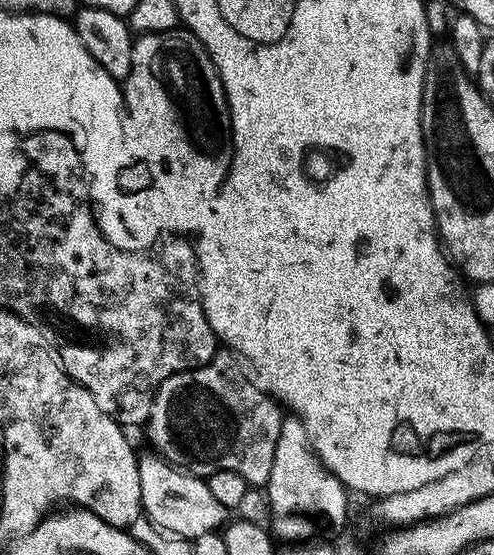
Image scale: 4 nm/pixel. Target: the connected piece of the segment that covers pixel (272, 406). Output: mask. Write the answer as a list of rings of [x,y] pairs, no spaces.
[[[219,352],[208,364],[168,375],[154,395],[148,431],[154,445],[151,447],[167,462],[179,461],[179,434],[184,441],[198,441],[200,449],[211,450],[221,469],[244,476],[251,487],[262,488],[272,472],[272,456],[276,440],[280,440],[284,410],[258,387],[257,381],[246,379],[241,365],[233,353]]]

